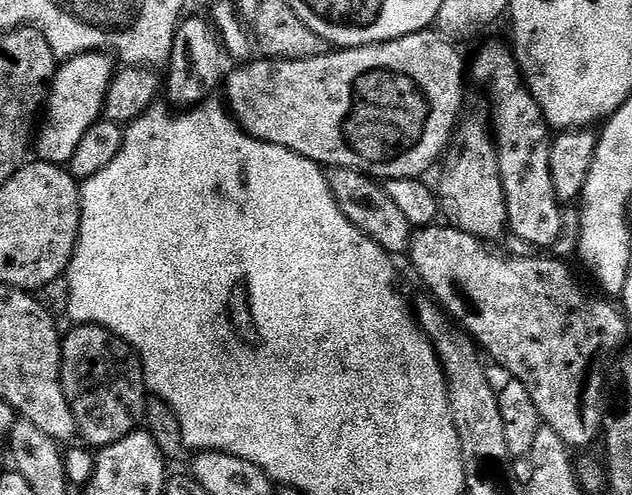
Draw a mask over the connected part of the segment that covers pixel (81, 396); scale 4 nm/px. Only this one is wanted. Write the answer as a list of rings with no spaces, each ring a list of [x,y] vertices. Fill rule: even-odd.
[[[76,325],[69,333],[65,332],[60,347],[60,388],[76,420],[76,431],[85,446],[103,447],[113,445],[118,439],[137,432],[144,420],[146,408],[146,386],[144,368],[140,359],[132,352],[132,346],[118,335],[100,325]]]

